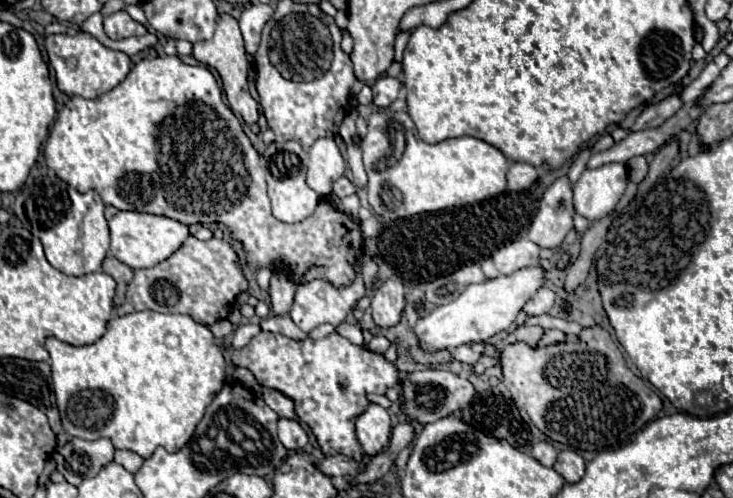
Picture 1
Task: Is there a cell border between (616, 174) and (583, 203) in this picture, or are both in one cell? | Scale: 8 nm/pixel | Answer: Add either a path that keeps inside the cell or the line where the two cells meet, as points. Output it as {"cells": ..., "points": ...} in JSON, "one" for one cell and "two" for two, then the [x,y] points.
{"cells":"one","points":[[600,181],[583,201]]}

